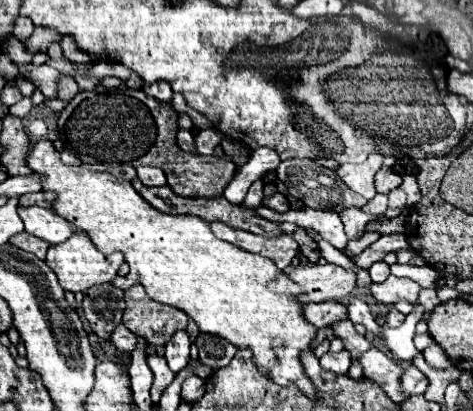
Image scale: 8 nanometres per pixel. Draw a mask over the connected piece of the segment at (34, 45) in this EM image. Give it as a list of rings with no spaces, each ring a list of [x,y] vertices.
[[[36,27],[36,31],[32,33],[32,37],[30,37],[28,43],[26,43],[26,49],[28,49],[30,53],[38,53],[38,51],[46,53],[48,47],[50,47],[52,43],[60,43],[60,39],[62,39],[62,37],[60,37],[54,29]]]

